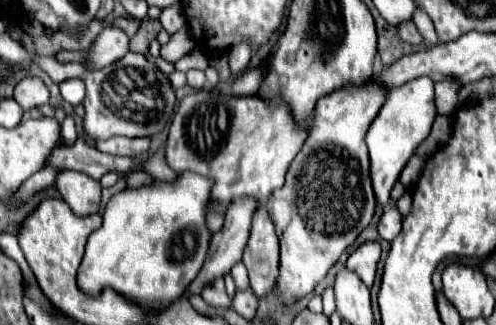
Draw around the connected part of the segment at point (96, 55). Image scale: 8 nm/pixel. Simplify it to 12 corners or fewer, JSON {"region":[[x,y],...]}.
{"region":[[106,25],[88,55],[102,69],[130,51],[130,37]]}

